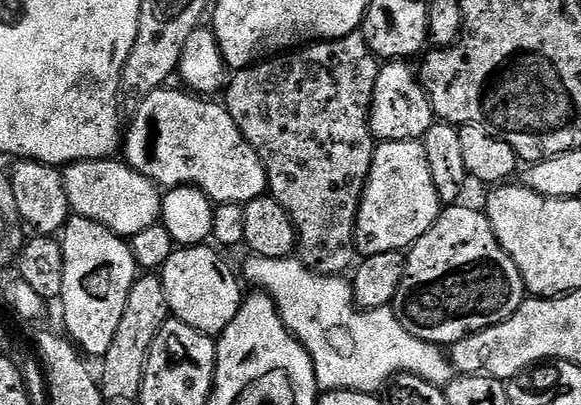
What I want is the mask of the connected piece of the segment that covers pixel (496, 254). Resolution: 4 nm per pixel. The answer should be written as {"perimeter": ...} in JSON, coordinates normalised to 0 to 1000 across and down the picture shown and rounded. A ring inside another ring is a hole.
{"perimeter":[[[799,504],[769,509],[747,560],[740,560],[740,570],[733,570],[733,580],[726,580],[726,590],[714,595],[707,615],[701,617],[695,686],[673,751],[692,807],[699,807],[706,827],[731,842],[740,857],[776,857],[811,822],[864,798],[878,788],[878,778],[885,778],[885,768],[892,768],[892,758],[905,738],[895,672],[857,600],[840,548],[838,523],[826,519],[824,526]]]}

